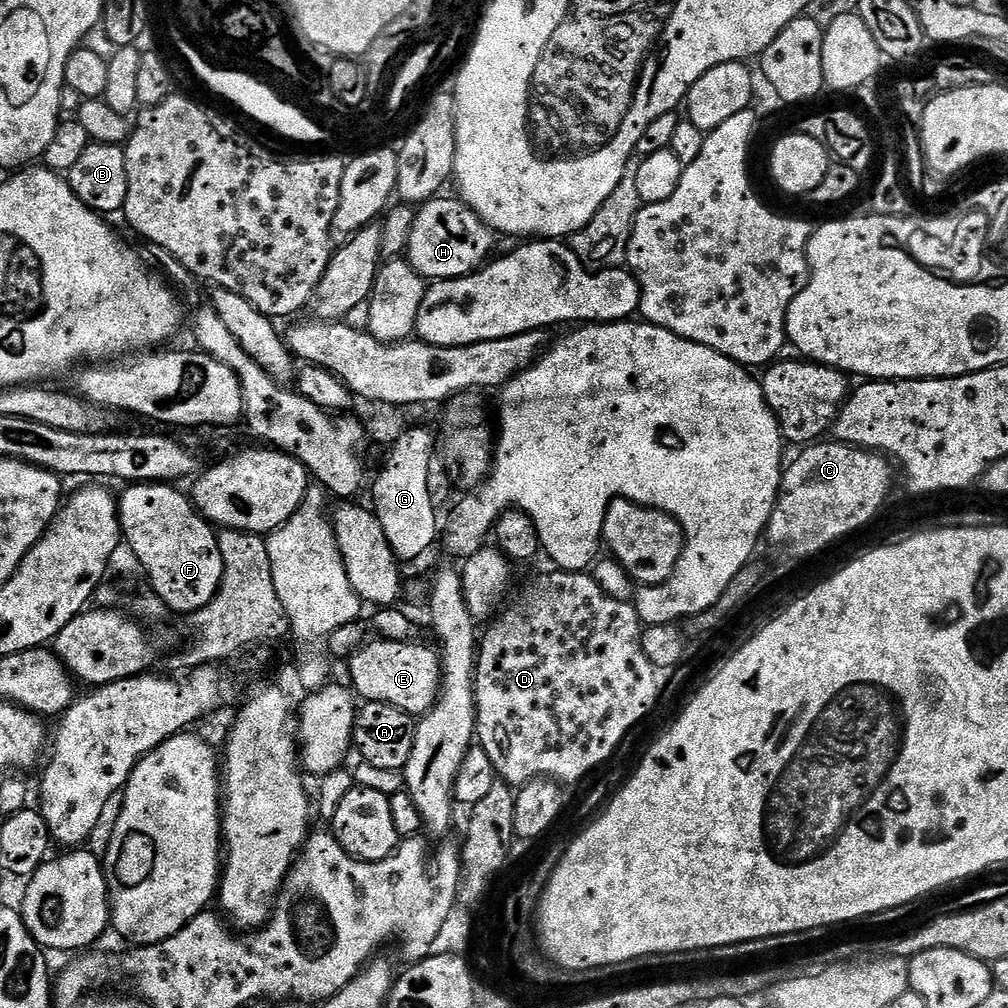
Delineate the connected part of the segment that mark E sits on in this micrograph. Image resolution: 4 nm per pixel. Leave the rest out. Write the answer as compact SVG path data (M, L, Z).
M369 639L350 657L351 687L355 695L361 701L389 704L410 717L423 718L435 706L436 697L440 694L442 660L437 649L435 652L424 644L416 644L417 642L375 639Z

